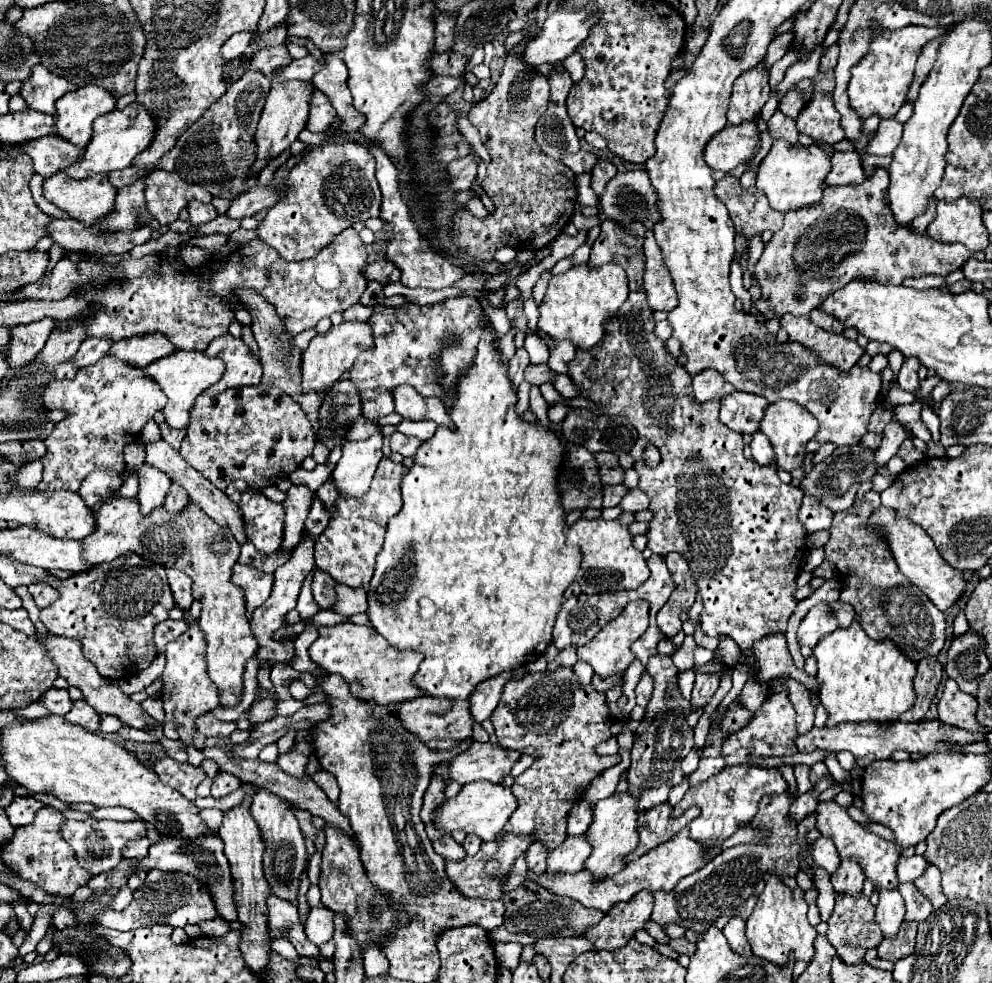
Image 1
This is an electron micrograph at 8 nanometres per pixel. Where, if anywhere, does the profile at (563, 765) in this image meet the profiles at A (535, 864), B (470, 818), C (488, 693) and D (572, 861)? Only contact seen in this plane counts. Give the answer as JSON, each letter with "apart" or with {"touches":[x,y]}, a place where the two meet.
{"A":{"touches":[544,843]},"B":{"touches":[513,811]},"C":{"touches":[499,699]},"D":{"touches":[561,843]}}

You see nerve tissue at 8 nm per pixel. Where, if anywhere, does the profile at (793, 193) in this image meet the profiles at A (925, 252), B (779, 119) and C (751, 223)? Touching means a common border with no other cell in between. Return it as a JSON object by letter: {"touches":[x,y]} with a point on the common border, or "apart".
{"A":{"touches":[810,204]},"B":{"touches":[785,139]},"C":{"touches":[768,200]}}

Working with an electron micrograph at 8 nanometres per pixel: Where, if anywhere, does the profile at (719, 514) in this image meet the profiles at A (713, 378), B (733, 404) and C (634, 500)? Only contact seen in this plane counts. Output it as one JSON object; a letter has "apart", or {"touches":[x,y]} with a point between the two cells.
{"A":{"touches":[696,398]},"B":{"touches":[724,424]},"C":{"touches":[646,495]}}

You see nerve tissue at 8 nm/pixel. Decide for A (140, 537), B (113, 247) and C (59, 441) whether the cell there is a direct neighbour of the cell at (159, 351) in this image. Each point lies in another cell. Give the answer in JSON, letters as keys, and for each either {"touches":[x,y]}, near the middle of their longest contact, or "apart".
{"A":"apart","B":"apart","C":{"touches":[125,361]}}

